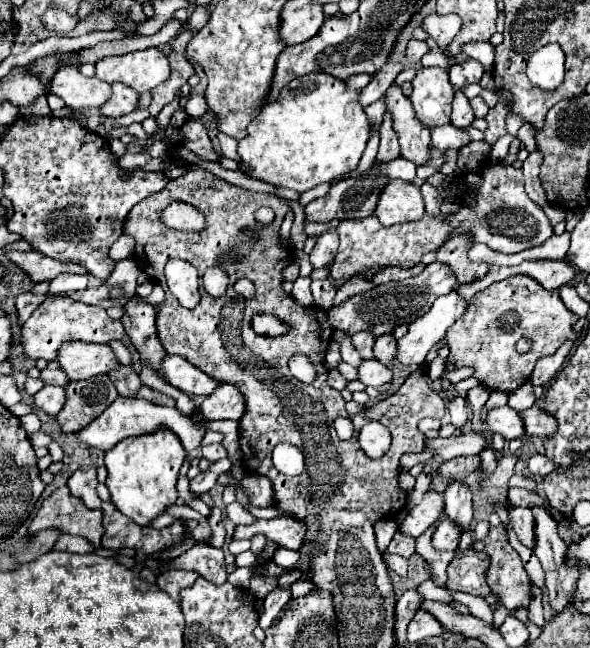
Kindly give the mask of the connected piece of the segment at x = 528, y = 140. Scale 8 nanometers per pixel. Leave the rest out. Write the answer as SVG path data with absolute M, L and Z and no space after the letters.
M525 123L518 131L517 138L525 145L525 149L531 153L537 149L536 140L531 135L530 130L532 126L529 123Z

